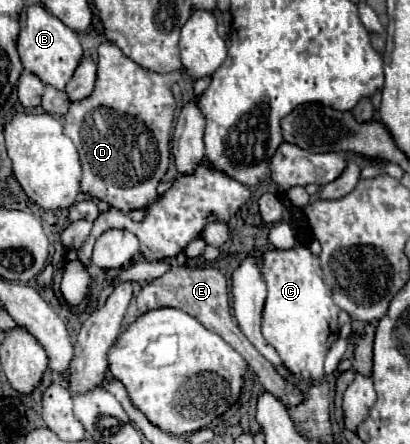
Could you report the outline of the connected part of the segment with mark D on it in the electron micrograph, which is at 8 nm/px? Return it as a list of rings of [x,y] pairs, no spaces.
[[[112,42],[102,44],[98,48],[98,54],[100,60],[94,92],[82,102],[72,102],[64,120],[64,134],[76,144],[82,162],[80,190],[92,198],[108,202],[122,212],[128,212],[132,208],[146,208],[148,204],[158,200],[156,188],[170,164],[170,130],[176,110],[176,100],[170,92],[170,86],[180,78],[182,72],[178,70],[172,74],[156,74],[144,70],[142,66],[126,58]]]

